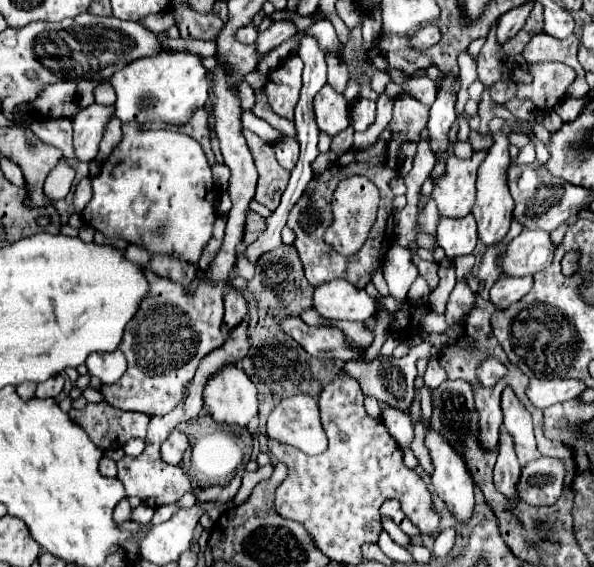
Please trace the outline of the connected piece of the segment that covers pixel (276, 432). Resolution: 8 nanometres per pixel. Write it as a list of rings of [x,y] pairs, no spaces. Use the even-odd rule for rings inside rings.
[[[307,395],[283,399],[267,419],[267,435],[289,445],[293,443],[307,455],[319,455],[327,449],[317,401]]]

